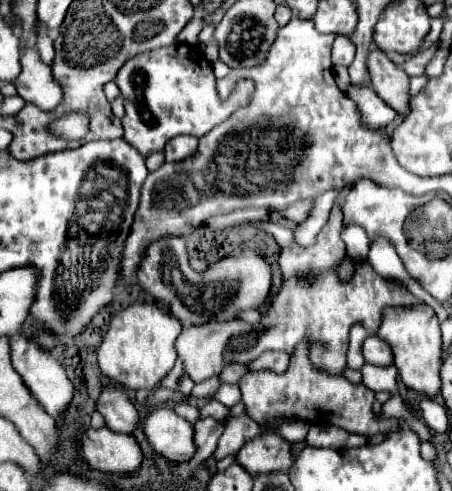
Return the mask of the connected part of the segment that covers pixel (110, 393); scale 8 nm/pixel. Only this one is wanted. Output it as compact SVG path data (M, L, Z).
M113 384L101 390L101 396L97 398L97 412L103 414L107 428L113 432L133 434L139 426L139 412L131 404L125 390L115 388Z

